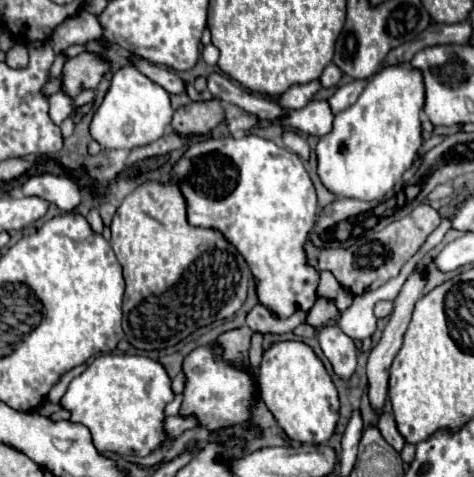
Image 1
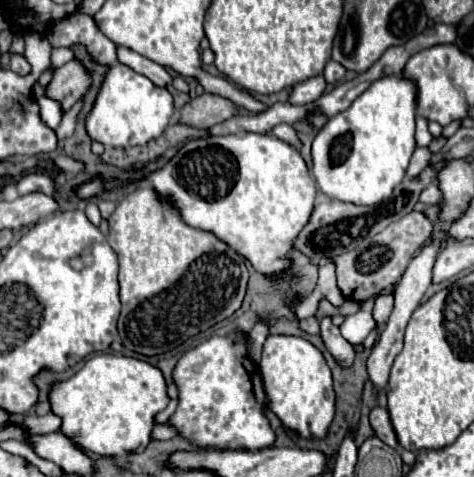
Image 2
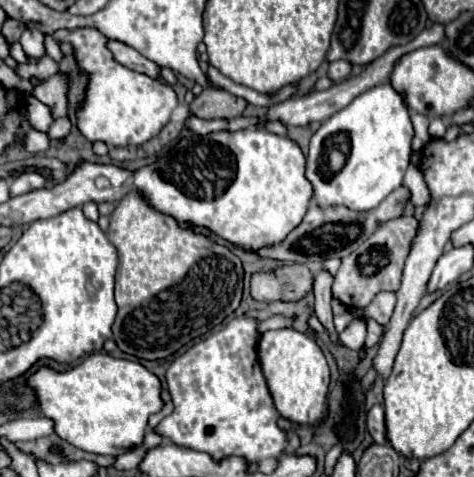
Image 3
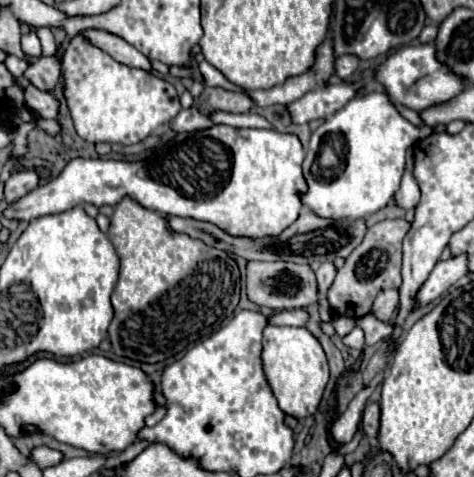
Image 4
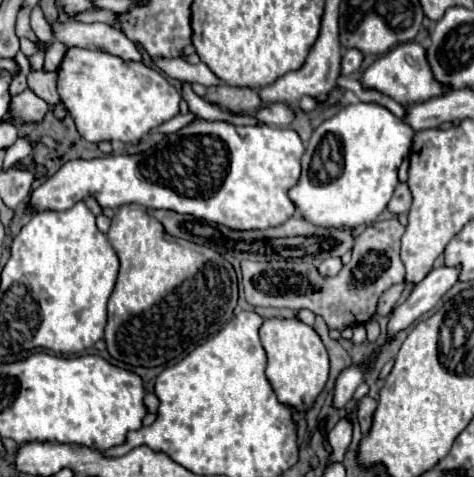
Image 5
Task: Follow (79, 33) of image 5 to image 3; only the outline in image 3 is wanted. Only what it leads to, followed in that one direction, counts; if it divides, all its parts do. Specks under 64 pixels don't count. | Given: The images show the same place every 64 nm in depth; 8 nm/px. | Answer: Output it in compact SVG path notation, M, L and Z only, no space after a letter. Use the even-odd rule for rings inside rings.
M110 40L110 42L108 42L108 48L112 50L114 58L116 58L122 66L132 68L132 70L136 70L136 72L142 72L142 74L146 74L146 76L150 76L150 78L154 78L154 80L160 78L160 70L162 70L162 68L160 68L158 64L154 64L152 60L144 58L144 56L142 56L140 52L136 52L134 48L130 48L130 46L122 44L122 42L116 42L116 40Z

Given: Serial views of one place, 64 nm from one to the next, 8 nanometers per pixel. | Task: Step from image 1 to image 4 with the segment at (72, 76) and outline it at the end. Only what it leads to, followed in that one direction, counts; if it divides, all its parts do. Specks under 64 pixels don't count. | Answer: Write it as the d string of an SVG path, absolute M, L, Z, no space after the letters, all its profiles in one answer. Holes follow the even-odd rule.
M30 84L26 88L24 96L26 96L26 104L30 108L34 108L36 112L40 112L42 118L56 118L58 116L60 102L58 102L58 98L52 92L42 92L42 90L38 90L36 86Z

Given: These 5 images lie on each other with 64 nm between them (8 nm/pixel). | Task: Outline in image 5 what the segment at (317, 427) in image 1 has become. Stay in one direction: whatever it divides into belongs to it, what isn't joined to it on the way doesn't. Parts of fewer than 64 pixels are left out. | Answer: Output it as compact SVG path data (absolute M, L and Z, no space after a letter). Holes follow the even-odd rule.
M294 318L264 320L260 328L260 338L268 356L266 376L278 400L292 410L308 412L328 380L328 354L322 340L312 326L306 326Z

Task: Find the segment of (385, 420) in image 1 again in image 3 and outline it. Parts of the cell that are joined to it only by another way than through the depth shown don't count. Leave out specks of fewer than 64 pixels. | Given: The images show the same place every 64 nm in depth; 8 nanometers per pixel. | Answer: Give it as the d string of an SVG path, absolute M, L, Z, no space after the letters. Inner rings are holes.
M372 406L366 418L366 426L370 436L374 438L376 444L388 444L388 436L386 436L386 416L384 416L384 408L382 406Z

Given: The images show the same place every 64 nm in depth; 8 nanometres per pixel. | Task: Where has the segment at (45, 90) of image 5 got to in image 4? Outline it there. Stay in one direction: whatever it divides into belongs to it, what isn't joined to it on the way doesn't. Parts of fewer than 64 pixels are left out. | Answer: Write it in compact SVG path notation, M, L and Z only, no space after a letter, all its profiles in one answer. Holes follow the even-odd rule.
M42 56L38 62L30 64L24 72L24 78L40 90L52 92L60 78L60 60L56 56Z

